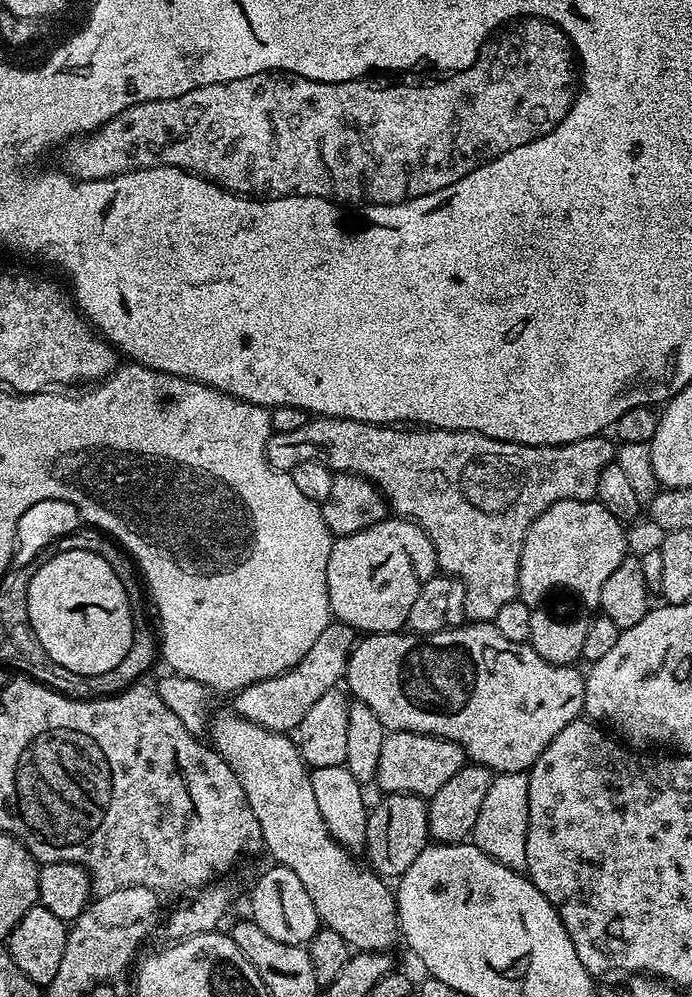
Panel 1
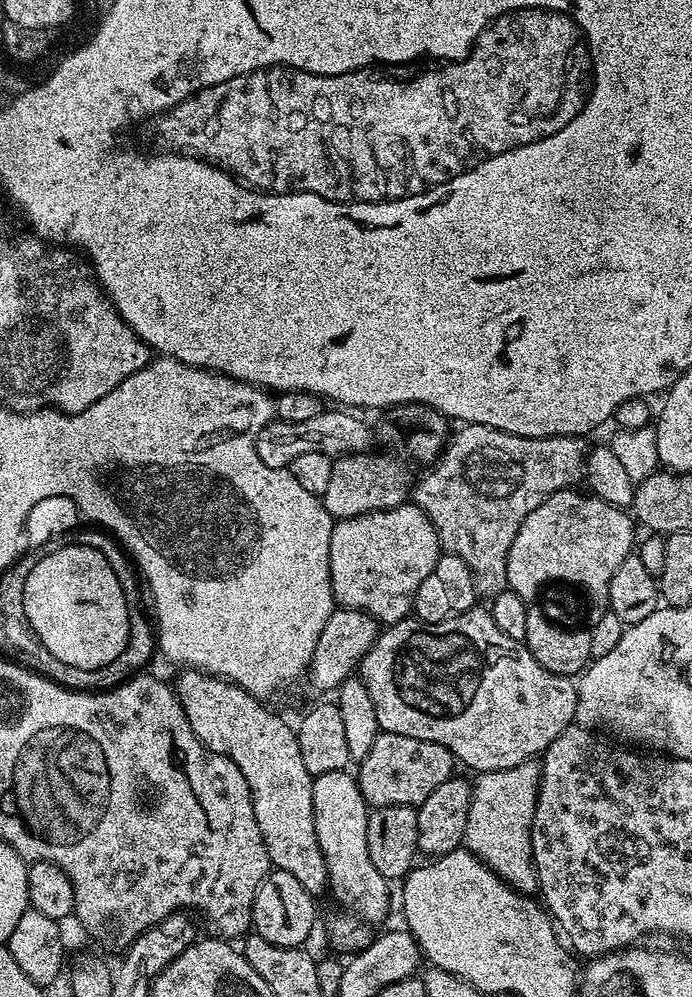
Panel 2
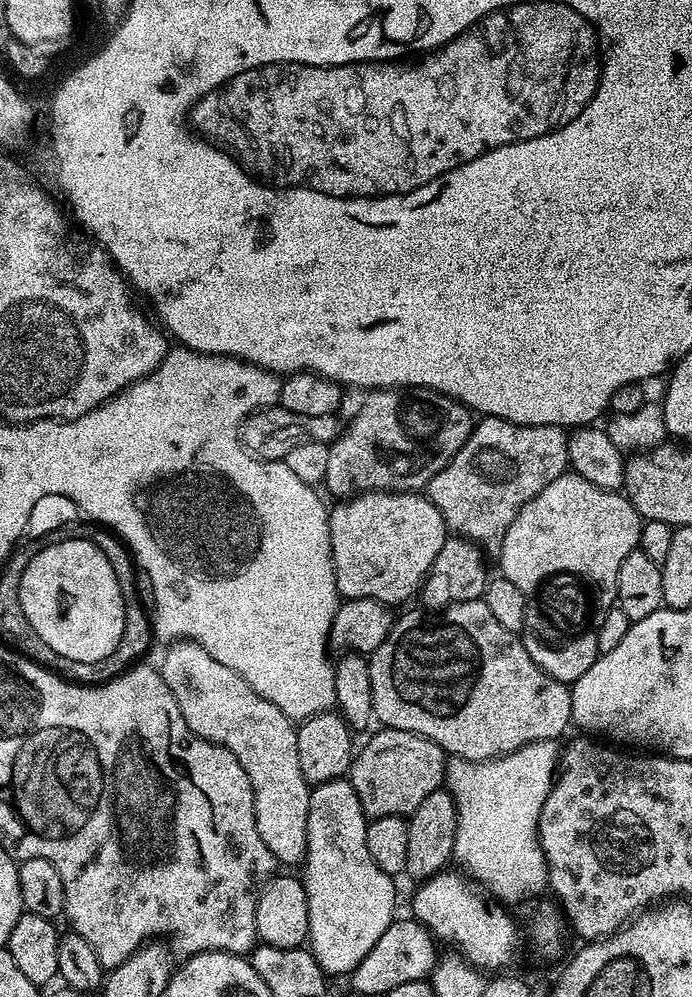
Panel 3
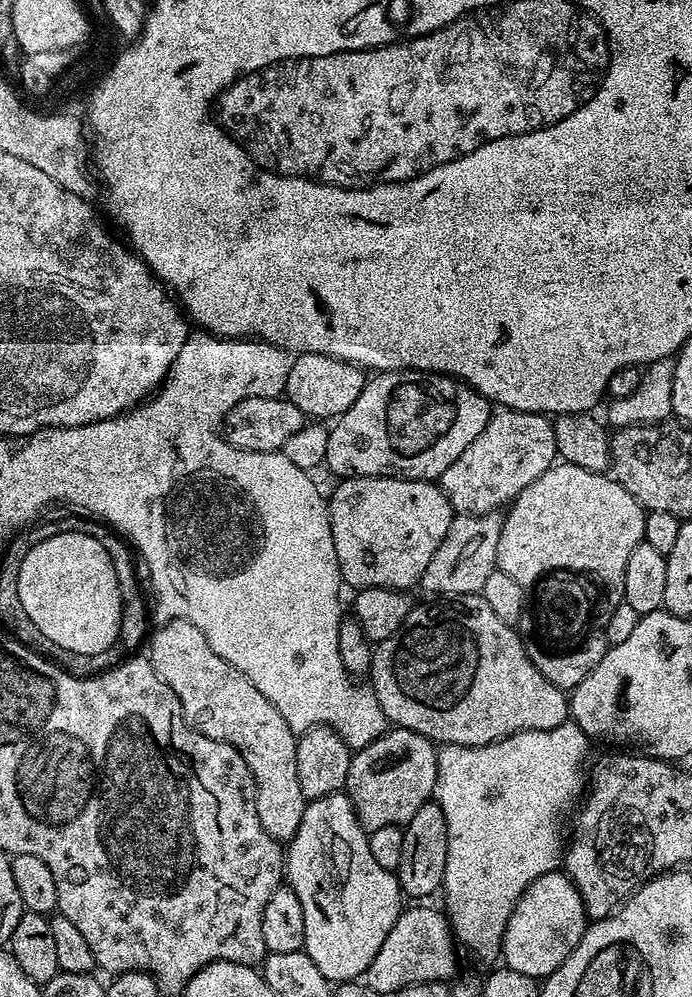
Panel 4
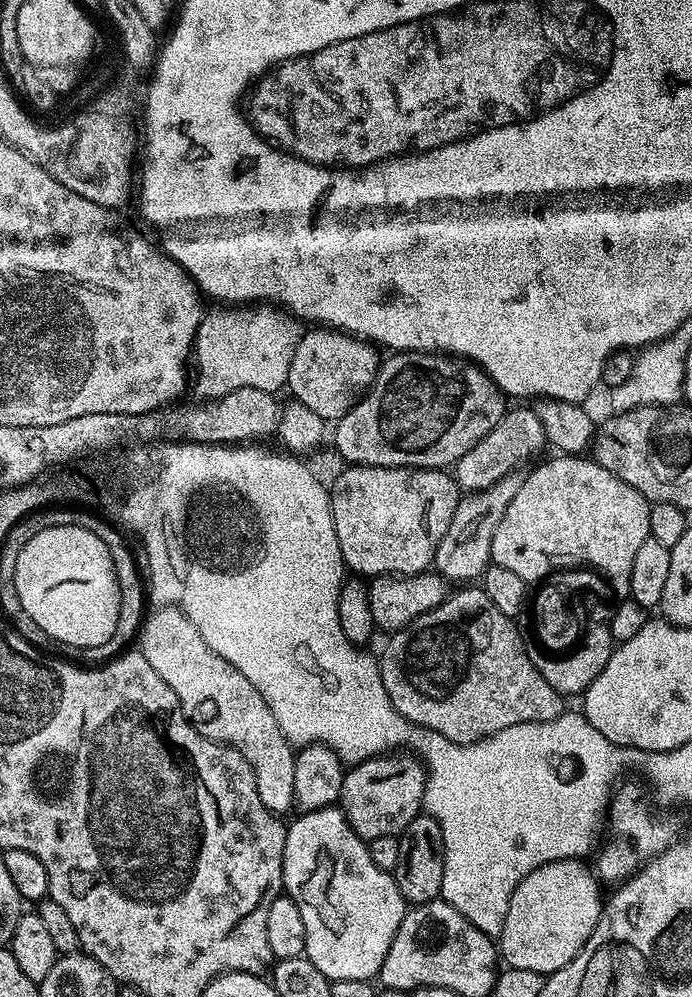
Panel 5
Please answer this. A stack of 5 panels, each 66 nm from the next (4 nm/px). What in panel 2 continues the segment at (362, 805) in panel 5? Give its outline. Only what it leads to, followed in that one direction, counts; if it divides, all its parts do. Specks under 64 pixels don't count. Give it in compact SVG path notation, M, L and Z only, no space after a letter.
M381 732L378 738L374 738L374 746L370 746L370 754L364 760L359 761L358 779L360 789L364 795L364 800L372 808L382 806L410 806L417 809L426 798L430 798L430 793L442 782L446 782L454 775L454 757L446 746L438 746L438 742L426 742L418 738L406 738L406 734L390 734Z

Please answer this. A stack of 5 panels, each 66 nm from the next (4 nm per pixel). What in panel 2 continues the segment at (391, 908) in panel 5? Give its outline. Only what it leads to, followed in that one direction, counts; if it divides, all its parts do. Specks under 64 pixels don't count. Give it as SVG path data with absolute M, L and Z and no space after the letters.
M331 772L312 781L314 834L318 834L318 846L326 862L330 893L344 907L344 912L332 920L332 944L347 954L364 948L373 939L374 932L368 929L368 924L380 924L387 918L390 888L390 881L378 874L374 862L370 862L370 850L366 850L370 805L364 800L359 779L350 773Z

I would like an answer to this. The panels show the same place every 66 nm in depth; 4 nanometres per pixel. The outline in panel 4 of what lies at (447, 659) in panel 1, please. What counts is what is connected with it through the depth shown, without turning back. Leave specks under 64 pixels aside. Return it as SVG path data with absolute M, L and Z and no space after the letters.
M479 594L454 596L437 604L440 605L438 605L437 608L430 609L429 612L424 608L419 608L419 606L413 607L408 613L408 619L401 624L400 629L390 638L379 641L379 643L375 645L372 653L370 687L376 694L378 707L383 710L385 717L387 717L393 725L414 730L418 734L427 736L429 740L440 746L452 744L454 748L458 746L477 748L478 746L493 744L495 740L513 736L516 732L525 732L526 730L552 731L554 726L565 723L565 721L569 719L569 697L565 695L561 689L552 685L552 683L535 668L530 662L526 650L522 646L519 631L517 631L513 625L502 622L502 618L498 618L498 614L494 614L494 610L490 610L490 606L486 606L483 596Z

